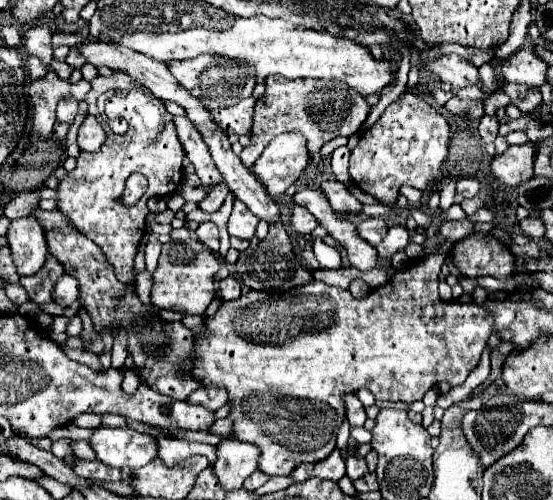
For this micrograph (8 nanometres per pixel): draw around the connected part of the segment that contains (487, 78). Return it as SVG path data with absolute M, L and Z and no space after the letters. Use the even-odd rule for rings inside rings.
M490 62L484 63L480 69L478 69L478 75L480 75L480 81L484 85L484 89L490 89L490 93L496 89L496 71L492 69Z

